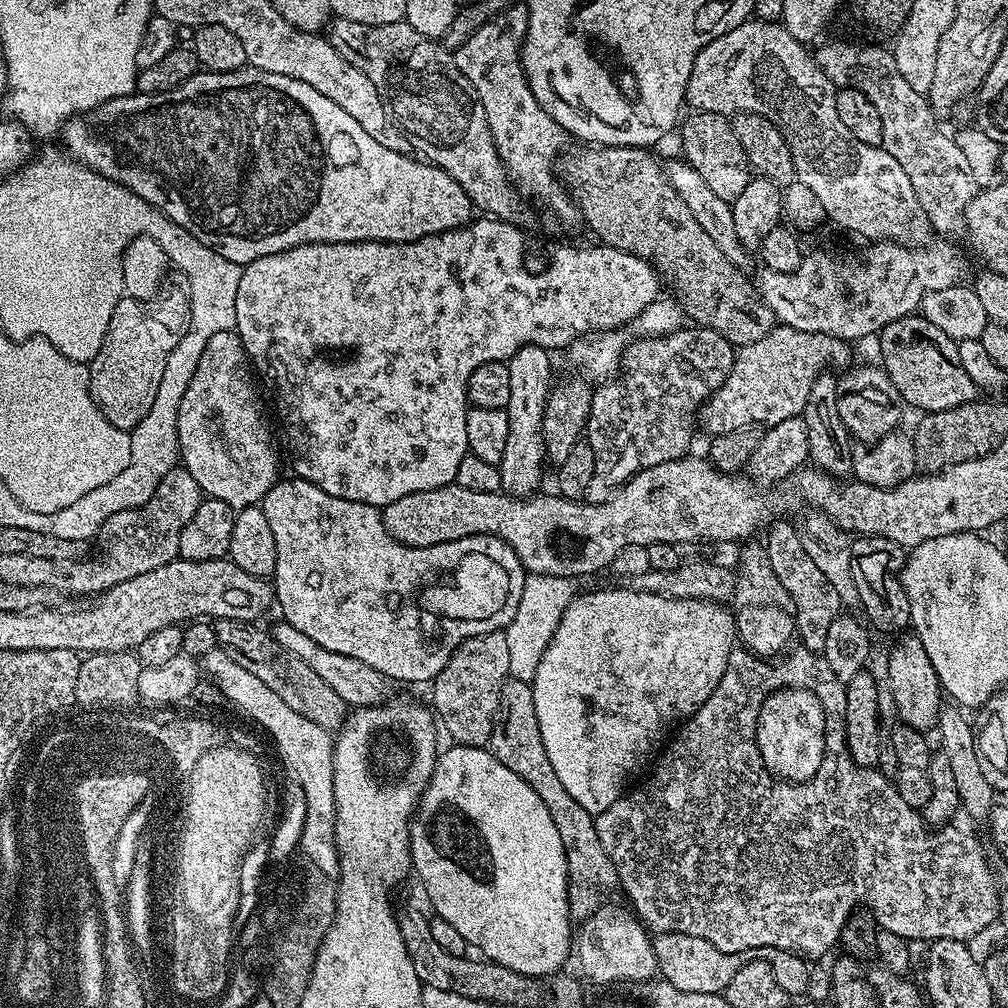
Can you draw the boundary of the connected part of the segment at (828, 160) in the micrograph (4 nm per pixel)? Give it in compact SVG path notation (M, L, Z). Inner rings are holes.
M759 18L745 20L744 23L734 26L734 30L730 30L726 34L714 38L703 50L697 53L693 60L688 84L684 90L687 107L698 112L722 114L729 118L735 116L738 112L762 114L780 128L780 133L784 135L786 142L790 146L790 154L792 155L794 170L796 171L796 180L805 183L806 186L810 186L810 189L814 190L819 201L822 202L825 217L829 221L833 220L838 227L845 228L846 231L853 232L856 236L866 236L868 237L866 239L874 242L877 240L895 240L897 244L906 244L909 246L927 245L930 237L933 235L932 223L928 220L926 210L922 210L922 202L918 202L918 194L914 194L914 186L910 186L910 178L906 178L906 170L902 170L902 166L898 166L898 162L894 158L890 158L890 154L884 147L866 146L866 142L858 142L858 138L854 138L854 134L850 134L850 130L846 130L841 116L838 115L838 106L836 105L836 93L838 89L836 85L830 82L830 78L816 64L813 53L811 51L807 52L804 48L807 47L805 47L801 40L794 38L794 34L790 34L790 30L786 30L783 23Z

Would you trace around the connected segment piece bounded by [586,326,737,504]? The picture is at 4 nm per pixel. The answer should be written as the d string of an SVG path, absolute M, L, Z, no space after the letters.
M681 326L669 336L633 339L620 359L618 378L601 383L592 394L586 442L594 450L594 474L590 478L587 503L606 502L620 485L647 465L679 460L689 455L692 427L697 427L700 405L720 389L722 382L726 382L736 354L737 349L729 340L722 338L722 334L703 326Z

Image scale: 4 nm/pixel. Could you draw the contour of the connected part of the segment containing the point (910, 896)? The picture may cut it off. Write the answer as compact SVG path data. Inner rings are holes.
M828 676L828 684L820 684L820 696L824 696L824 708L828 708L828 724L829 731L826 740L826 758L824 759L824 770L822 778L820 776L814 776L804 783L789 783L788 781L774 782L774 792L778 796L772 796L768 800L768 806L754 806L752 810L756 812L746 812L742 810L738 804L736 804L736 798L728 798L724 796L724 802L722 798L718 798L718 794L714 792L714 788L710 788L710 796L706 792L706 786L704 786L704 750L696 750L696 746L682 746L682 750L669 750L667 747L663 749L660 765L652 772L652 777L649 778L648 784L640 784L636 789L633 787L627 794L618 798L618 802L614 802L614 806L610 806L605 812L599 813L595 817L596 829L598 830L598 838L602 838L602 846L606 846L606 854L610 854L610 862L614 862L614 866L618 870L618 878L620 879L620 886L623 895L628 895L627 903L630 905L631 911L635 912L640 917L641 924L647 926L653 933L659 934L662 932L681 932L682 934L694 934L694 938L706 938L706 942L710 942L714 946L718 946L718 950L726 950L729 954L744 954L747 953L747 948L753 948L753 950L759 950L762 948L777 948L778 950L786 950L787 952L797 952L800 956L807 958L809 961L815 962L821 958L829 955L828 951L833 947L837 947L840 939L840 932L844 929L844 924L852 917L852 915L861 908L867 910L870 915L876 919L877 925L883 931L890 934L898 934L904 940L909 942L915 942L915 940L924 940L923 942L931 942L933 940L962 940L965 942L971 941L971 936L976 936L979 932L984 932L992 923L997 923L1000 915L1000 885L998 883L997 873L992 872L992 868L988 865L988 860L984 857L984 852L980 849L980 844L972 836L967 836L964 832L959 832L956 826L940 826L933 830L929 825L925 824L924 817L915 808L911 808L907 802L902 799L902 794L898 794L895 783L889 777L883 776L876 768L860 768L852 761L852 755L848 752L846 746L846 734L844 733L844 715L846 714L846 694L844 693L845 684L842 681L837 680L836 676Z

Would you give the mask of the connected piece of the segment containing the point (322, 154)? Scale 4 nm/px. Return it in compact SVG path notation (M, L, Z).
M245 66L233 72L200 70L174 90L166 90L158 94L141 92L107 100L102 102L102 106L71 116L68 123L63 125L63 136L65 144L63 147L72 159L110 178L116 184L126 186L134 194L138 194L138 198L150 202L150 206L166 214L166 218L178 222L182 230L190 230L190 234L194 234L194 238L198 238L202 246L210 246L210 250L222 254L222 258L230 258L230 262L241 266L254 262L258 258L266 258L266 254L278 254L303 244L362 242L363 240L405 244L446 230L463 228L474 216L472 199L466 194L466 190L462 190L462 186L458 186L458 182L454 182L454 178L450 178L450 174L446 174L435 164L427 163L415 155L395 152L379 142L374 142L374 138L370 138L370 134L366 134L366 130L362 130L362 126L358 126L358 122L354 122L354 118L350 118L350 114L346 114L342 106L330 102L326 94L318 94L314 86L306 86L306 82L286 78L282 74L270 74L266 70L258 70L251 66Z

